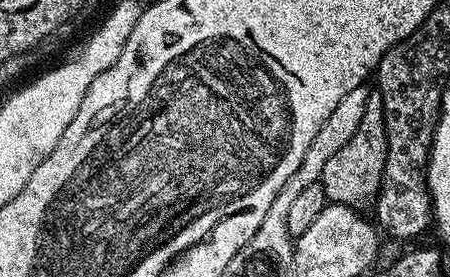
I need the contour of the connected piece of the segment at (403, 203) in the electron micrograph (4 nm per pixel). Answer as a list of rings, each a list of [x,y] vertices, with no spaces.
[[[383,117],[383,126],[387,132],[387,154],[383,167],[383,181],[379,184],[379,193],[375,196],[373,210],[379,225],[388,229],[395,237],[415,237],[429,229],[429,218],[433,213],[431,194],[425,184],[425,170],[429,165],[429,149],[423,145],[415,145],[411,137],[415,137],[415,129],[411,129],[411,117]]]

